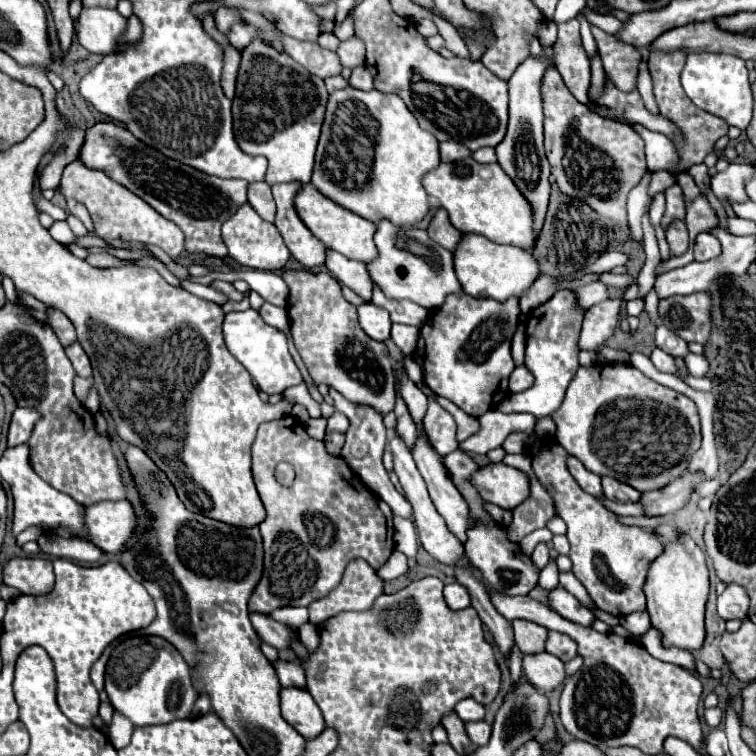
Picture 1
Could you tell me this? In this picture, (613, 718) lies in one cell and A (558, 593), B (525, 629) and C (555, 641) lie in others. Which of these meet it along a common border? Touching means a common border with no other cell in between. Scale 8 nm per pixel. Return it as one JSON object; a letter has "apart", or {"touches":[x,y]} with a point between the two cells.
{"A":{"touches":[565,618]},"B":{"touches":[531,621]},"C":{"touches":[568,636]}}

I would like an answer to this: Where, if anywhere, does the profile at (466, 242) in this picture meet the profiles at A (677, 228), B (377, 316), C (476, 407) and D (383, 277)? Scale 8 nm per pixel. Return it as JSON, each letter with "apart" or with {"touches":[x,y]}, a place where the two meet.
{"A":"apart","B":"apart","C":{"touches":[506,299]},"D":{"touches":[455,272]}}

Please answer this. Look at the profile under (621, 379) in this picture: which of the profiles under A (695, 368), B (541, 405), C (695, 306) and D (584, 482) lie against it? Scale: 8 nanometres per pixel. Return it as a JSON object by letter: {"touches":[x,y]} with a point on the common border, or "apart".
{"A":"apart","B":{"touches":[565,392]},"C":"apart","D":{"touches":[584,465]}}

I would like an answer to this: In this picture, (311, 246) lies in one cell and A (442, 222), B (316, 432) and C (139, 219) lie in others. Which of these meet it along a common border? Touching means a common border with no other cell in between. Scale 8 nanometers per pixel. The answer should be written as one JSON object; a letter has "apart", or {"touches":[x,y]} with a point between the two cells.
{"A":"apart","B":"apart","C":"apart"}

